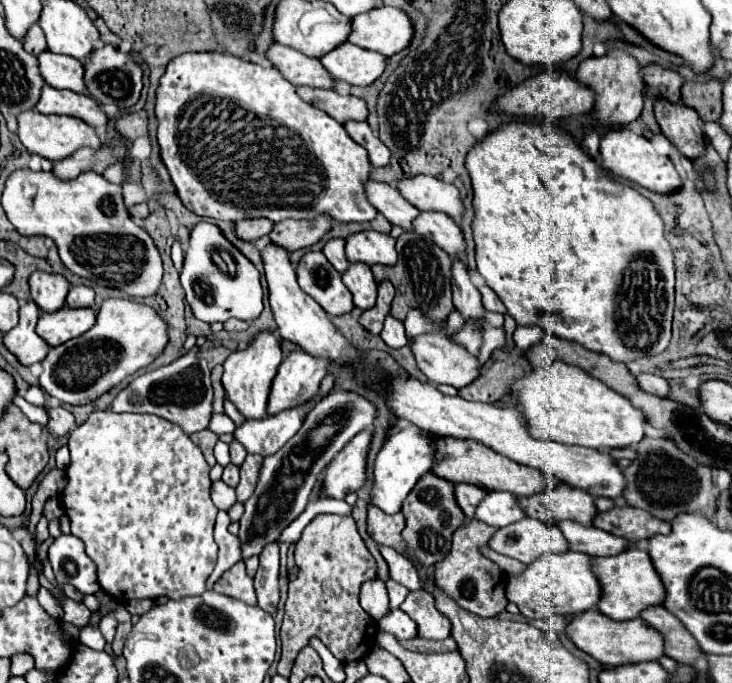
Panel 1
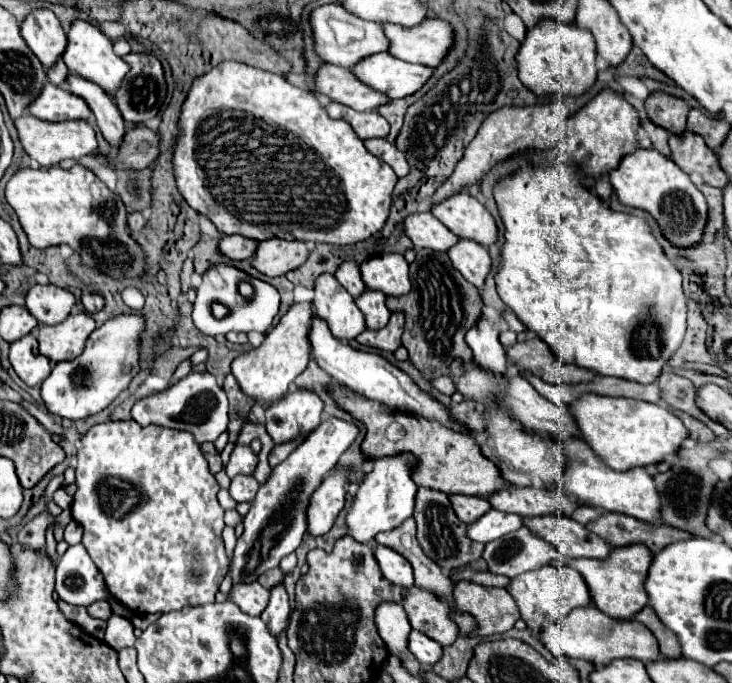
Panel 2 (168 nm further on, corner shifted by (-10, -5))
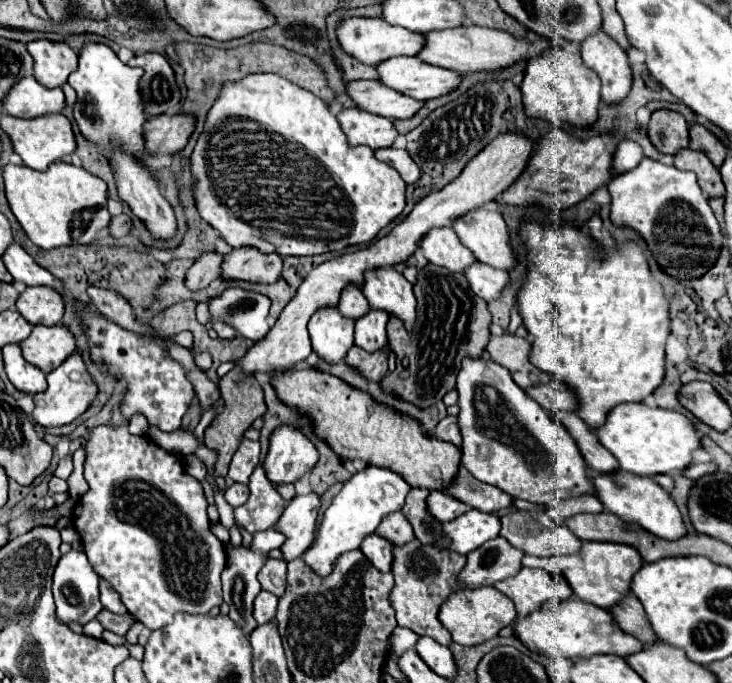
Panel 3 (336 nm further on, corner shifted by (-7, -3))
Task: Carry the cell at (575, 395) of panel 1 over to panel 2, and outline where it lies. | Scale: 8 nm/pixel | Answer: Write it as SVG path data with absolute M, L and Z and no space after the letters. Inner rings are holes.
M586 392L578 396L578 402L572 402L568 410L582 434L582 440L590 444L594 454L598 454L598 458L606 462L606 466L614 470L656 464L664 460L664 456L676 454L680 442L688 436L688 430L678 416L674 416L660 404L650 404L642 400Z

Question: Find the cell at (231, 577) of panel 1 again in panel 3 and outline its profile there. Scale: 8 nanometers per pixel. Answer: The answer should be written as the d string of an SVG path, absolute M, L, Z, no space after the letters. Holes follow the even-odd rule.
M261 590L259 596L255 598L255 610L253 610L257 624L271 622L275 618L275 612L277 612L277 598L271 592Z

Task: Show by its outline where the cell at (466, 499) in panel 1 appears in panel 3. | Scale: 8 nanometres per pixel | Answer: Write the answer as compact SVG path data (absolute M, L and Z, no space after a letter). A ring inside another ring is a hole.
M433 490L429 496L427 496L427 510L431 512L431 516L435 516L435 520L439 520L441 524L443 522L451 522L455 520L457 516L469 512L471 508L455 498L451 498L449 494L445 492L437 492Z

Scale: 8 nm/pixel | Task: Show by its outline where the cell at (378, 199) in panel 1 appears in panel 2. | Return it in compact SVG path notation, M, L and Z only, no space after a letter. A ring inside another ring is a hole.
M414 212L414 214L408 214L402 220L402 224L404 224L406 236L412 240L412 244L416 248L430 248L430 250L446 252L458 240L430 212Z

